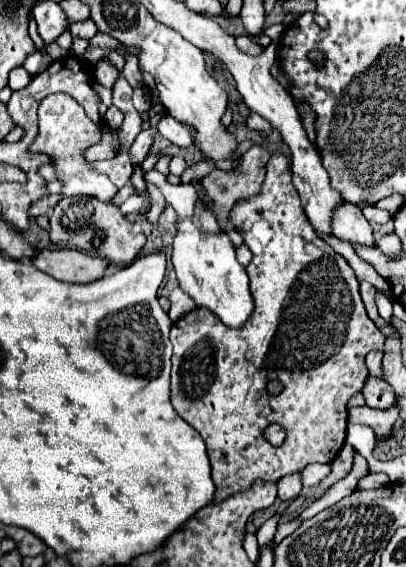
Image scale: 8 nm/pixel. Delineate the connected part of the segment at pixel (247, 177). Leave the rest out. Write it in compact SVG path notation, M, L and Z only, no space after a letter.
M252 146L244 156L242 156L242 166L238 166L238 170L234 172L222 172L222 170L212 170L206 178L202 178L202 188L204 188L204 194L206 194L206 204L210 204L210 208L216 212L218 216L218 222L222 226L226 226L226 230L230 232L230 240L234 242L234 246L240 246L244 240L238 232L238 228L230 222L230 214L232 214L232 204L238 202L238 200L248 200L250 196L256 196L260 192L260 186L262 186L262 180L266 176L266 162L268 162L270 154L268 154L268 148L266 146Z

